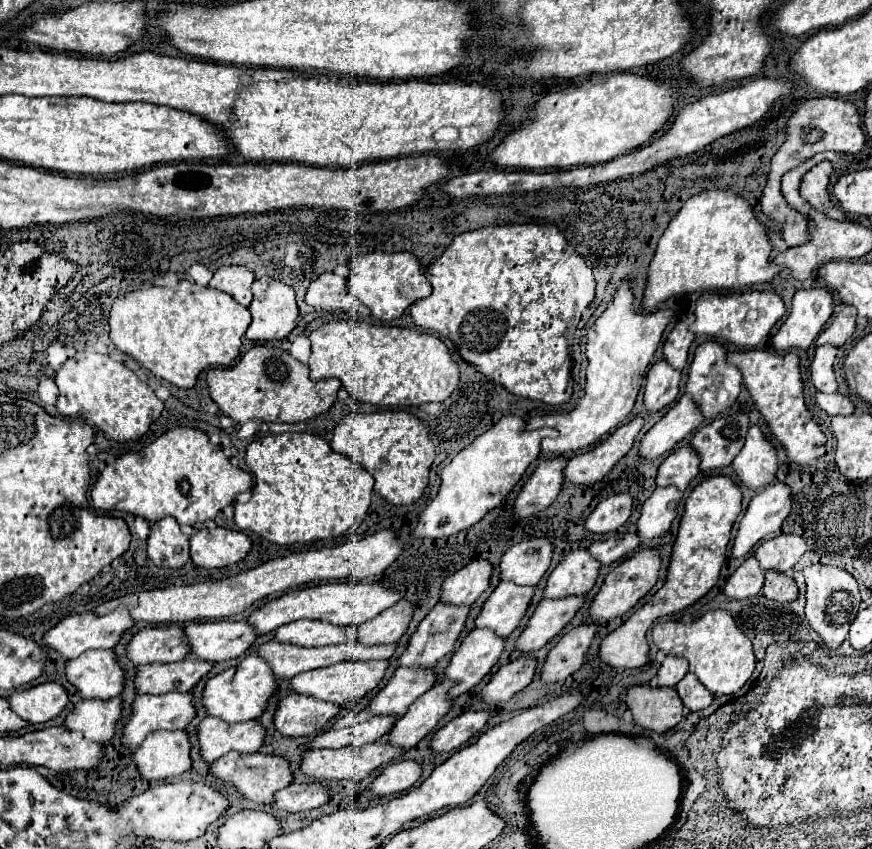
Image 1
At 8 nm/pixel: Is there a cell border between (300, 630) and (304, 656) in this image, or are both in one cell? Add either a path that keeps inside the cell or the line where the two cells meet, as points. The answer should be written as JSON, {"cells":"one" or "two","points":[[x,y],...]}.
{"cells":"two","points":[[275,638],[283,643],[292,643],[303,647],[336,645],[344,643],[350,638]]}

